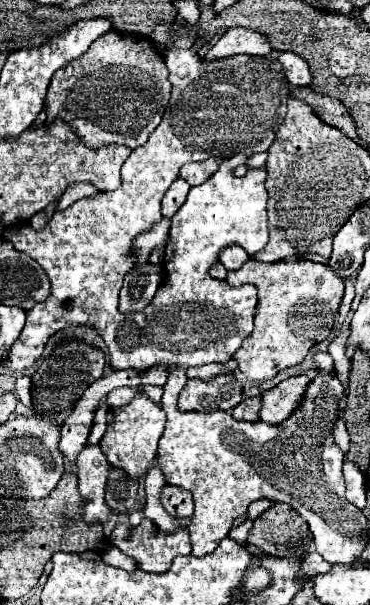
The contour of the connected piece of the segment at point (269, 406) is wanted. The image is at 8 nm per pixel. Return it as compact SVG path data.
M303 374L295 378L287 378L275 388L263 392L263 406L261 406L261 422L279 426L283 424L303 402L307 386L311 384L313 376Z

